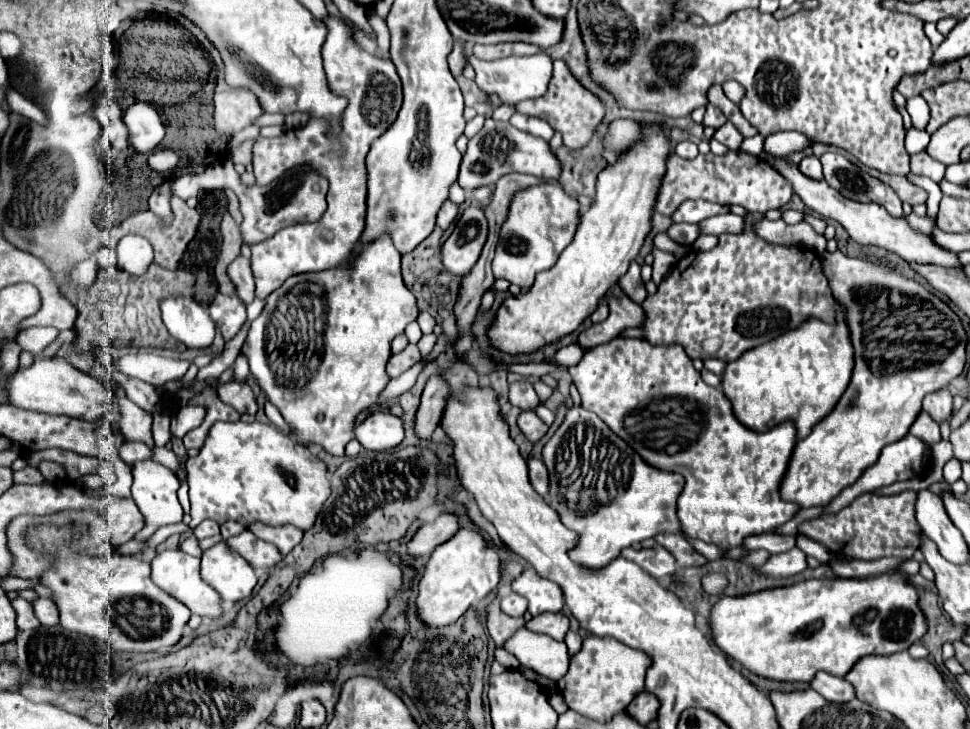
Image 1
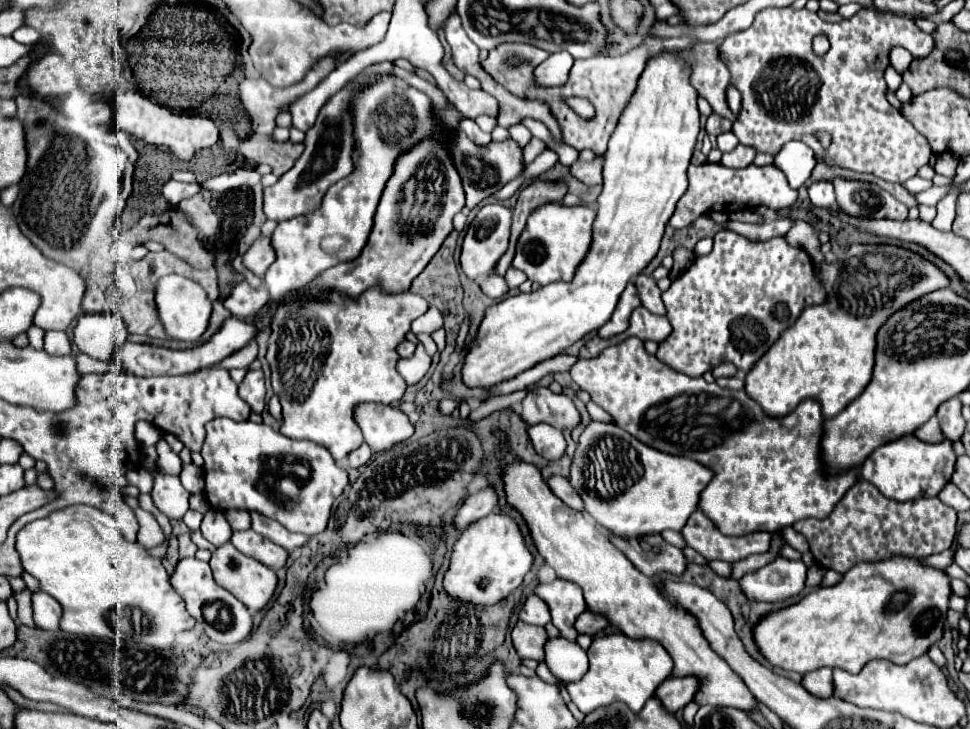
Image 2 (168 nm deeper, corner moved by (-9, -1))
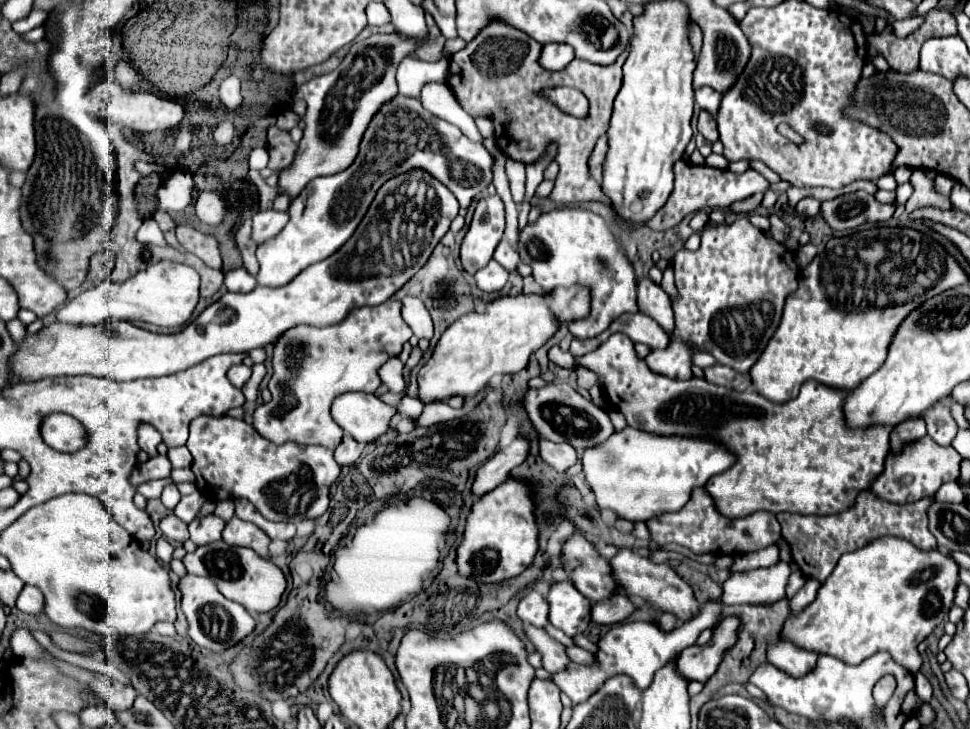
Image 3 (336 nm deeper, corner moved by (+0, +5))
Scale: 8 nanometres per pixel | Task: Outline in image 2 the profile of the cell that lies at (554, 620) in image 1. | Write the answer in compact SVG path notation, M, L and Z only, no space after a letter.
M585 611L585 613L581 613L579 615L579 619L577 619L577 631L579 633L585 633L585 635L597 635L597 633L601 633L603 629L607 629L609 627L609 621L607 621L607 617L605 615L601 615L601 613L591 613L591 611Z

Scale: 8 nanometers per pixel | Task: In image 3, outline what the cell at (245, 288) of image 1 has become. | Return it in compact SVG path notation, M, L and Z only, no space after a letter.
M264 211L264 213L256 213L252 219L252 241L256 245L262 245L264 241L272 239L274 235L278 235L284 225L288 223L288 215L286 211L276 213L276 211Z

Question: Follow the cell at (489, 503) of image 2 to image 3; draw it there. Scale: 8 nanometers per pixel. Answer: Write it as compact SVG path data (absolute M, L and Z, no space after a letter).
M524 437L514 439L506 449L498 451L492 459L488 459L478 471L472 485L472 497L482 497L490 493L494 487L502 485L508 479L510 469L520 465L528 455L528 441Z

